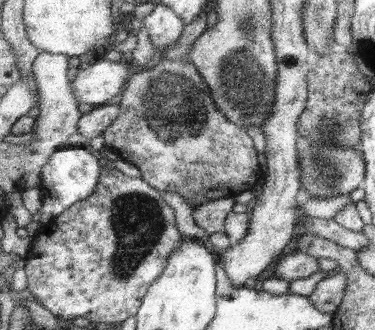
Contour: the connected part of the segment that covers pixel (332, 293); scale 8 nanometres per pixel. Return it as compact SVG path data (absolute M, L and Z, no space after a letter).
M342 271L323 279L311 294L315 307L332 314L340 308L343 296L347 290L347 276Z

